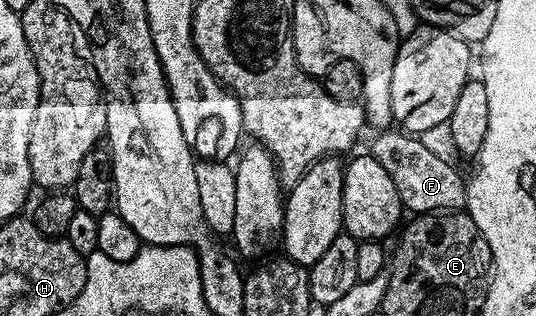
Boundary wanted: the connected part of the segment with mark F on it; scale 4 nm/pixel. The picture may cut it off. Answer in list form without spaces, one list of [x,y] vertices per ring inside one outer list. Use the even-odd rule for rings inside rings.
[[[385,129],[374,135],[377,136],[373,139],[371,154],[375,157],[375,161],[379,161],[379,165],[383,165],[383,169],[387,169],[391,181],[395,181],[395,189],[399,189],[401,206],[406,212],[452,213],[466,206],[466,180],[464,178],[461,180],[460,173],[457,172],[443,156],[436,155],[436,153],[424,143],[424,138],[418,137],[416,134],[406,134],[405,131],[401,129]]]

